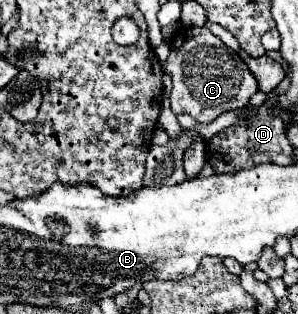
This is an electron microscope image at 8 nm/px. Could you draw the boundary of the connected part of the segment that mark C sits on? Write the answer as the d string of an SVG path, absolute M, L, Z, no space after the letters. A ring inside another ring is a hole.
M183 26L171 40L171 54L163 64L165 74L173 78L169 104L175 114L191 114L197 122L209 124L219 114L241 110L257 92L257 80L237 52L227 48L209 28Z

